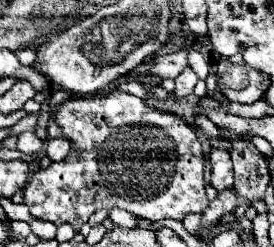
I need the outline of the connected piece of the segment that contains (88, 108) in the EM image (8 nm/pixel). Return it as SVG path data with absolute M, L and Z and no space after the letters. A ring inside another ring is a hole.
M118 89L102 97L92 97L92 99L76 97L70 99L70 103L64 103L56 111L54 119L62 127L66 139L70 139L78 151L70 151L70 155L64 161L50 163L48 169L32 175L32 179L24 189L24 203L28 205L30 213L36 219L50 221L54 225L70 223L74 225L76 231L88 221L88 217L96 209L108 209L108 207L120 207L124 211L130 211L132 215L146 217L152 221L162 221L162 219L182 221L188 213L202 213L210 201L206 197L206 187L204 187L204 153L194 129L188 123L184 123L184 119L172 113L162 113L166 117L162 127L166 125L166 129L142 135L138 133L138 111L156 111L156 109L146 105L142 99Z

